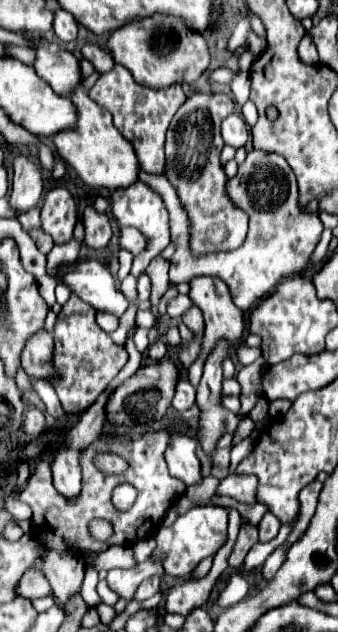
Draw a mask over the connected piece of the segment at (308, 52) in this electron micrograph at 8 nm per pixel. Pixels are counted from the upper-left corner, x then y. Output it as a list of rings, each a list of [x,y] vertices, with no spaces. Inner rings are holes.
[[[303,37],[303,39],[301,39],[297,53],[299,53],[299,59],[301,59],[303,63],[307,63],[307,65],[315,65],[315,63],[319,63],[317,49],[315,49],[315,45],[311,43],[309,37]]]

